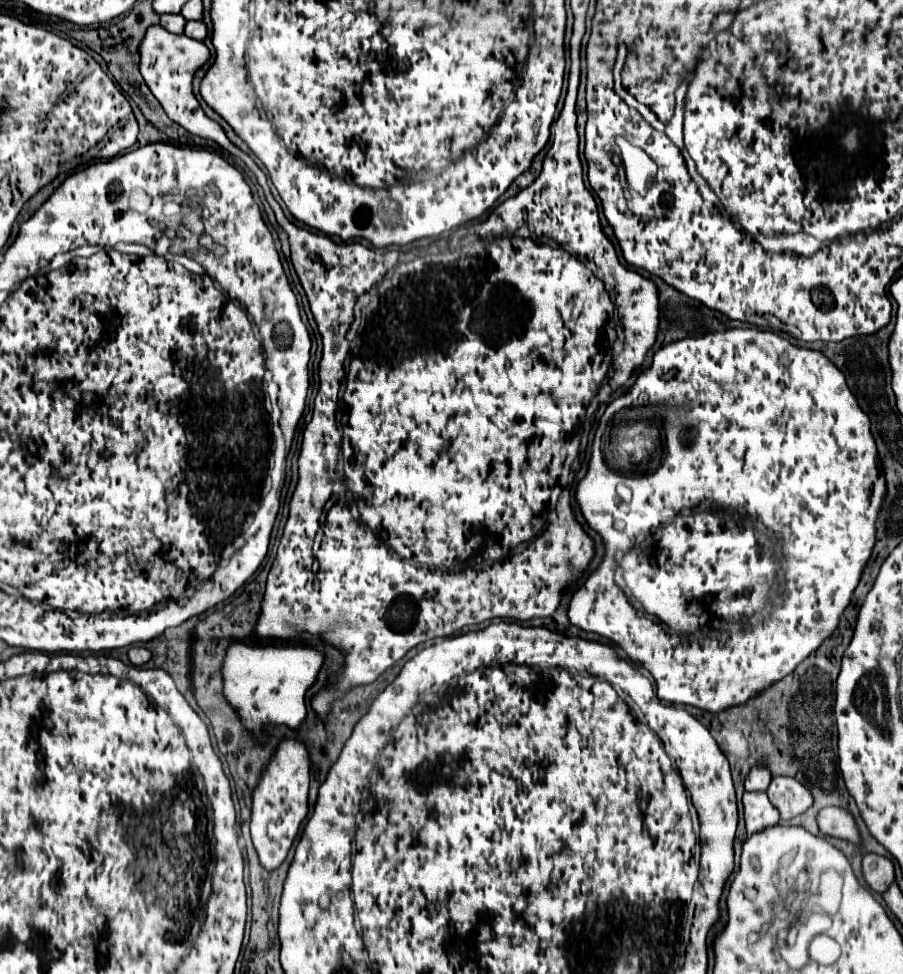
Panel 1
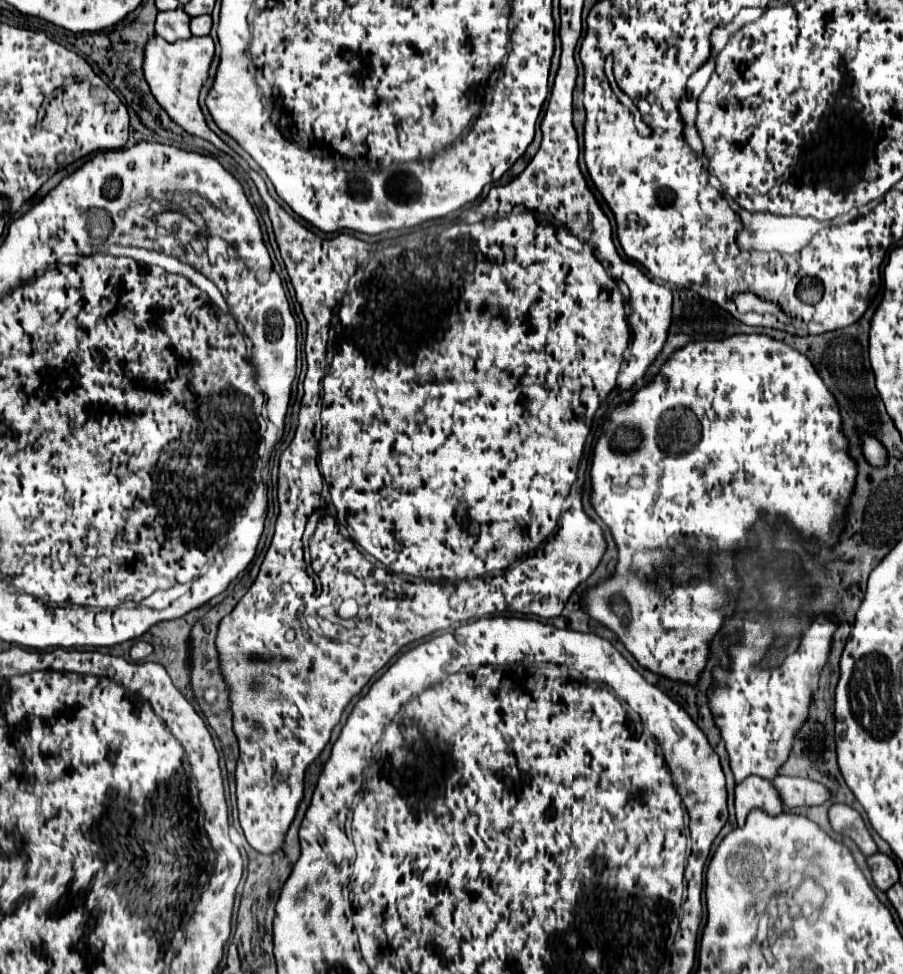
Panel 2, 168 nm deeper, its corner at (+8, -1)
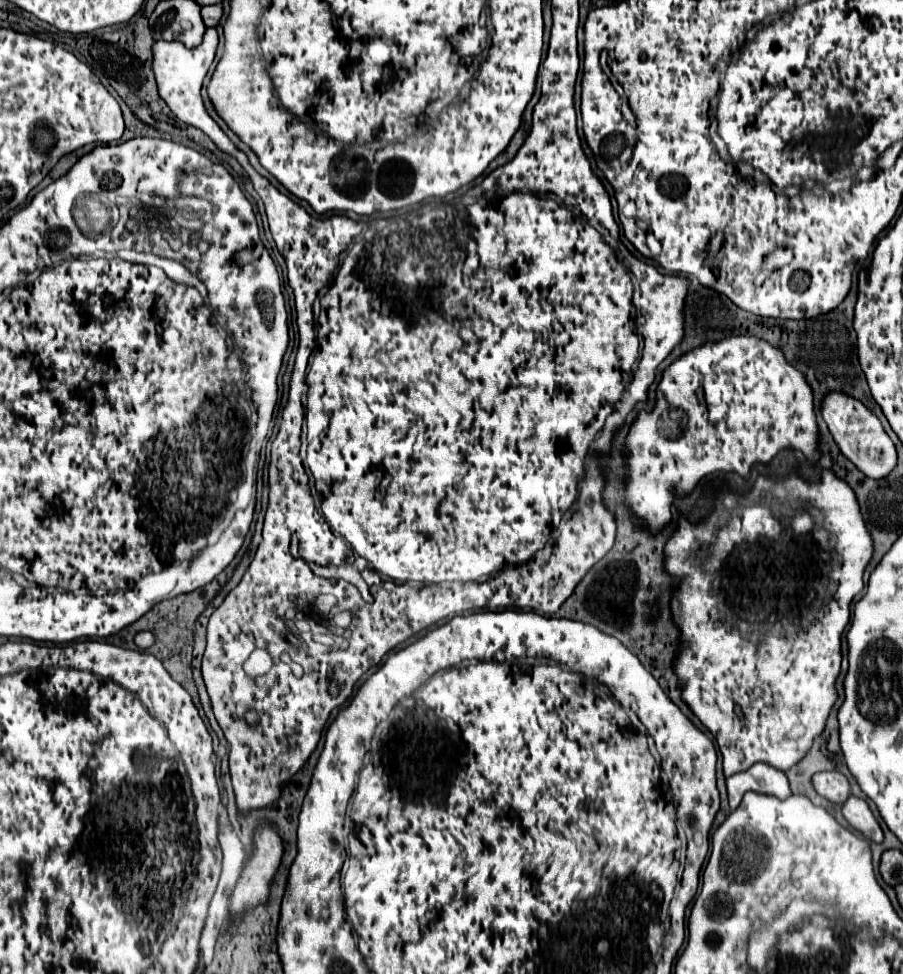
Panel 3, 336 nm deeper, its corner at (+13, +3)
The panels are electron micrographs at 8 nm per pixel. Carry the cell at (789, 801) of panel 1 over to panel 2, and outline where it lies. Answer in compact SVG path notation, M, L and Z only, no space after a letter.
M776 776L772 780L782 806L784 808L798 808L798 806L814 806L822 804L830 794L828 790L808 778L790 778L790 776Z

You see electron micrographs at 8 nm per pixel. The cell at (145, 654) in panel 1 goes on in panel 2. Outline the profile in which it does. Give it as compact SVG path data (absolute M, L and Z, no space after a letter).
M136 642L132 648L130 648L130 656L132 660L144 660L148 654L152 652L152 646L148 642Z

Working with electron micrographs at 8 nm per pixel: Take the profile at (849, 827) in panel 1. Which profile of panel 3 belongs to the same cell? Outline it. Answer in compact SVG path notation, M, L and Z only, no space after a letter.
M849 796L849 800L843 804L843 816L865 838L869 838L873 842L883 842L883 830L865 800Z

